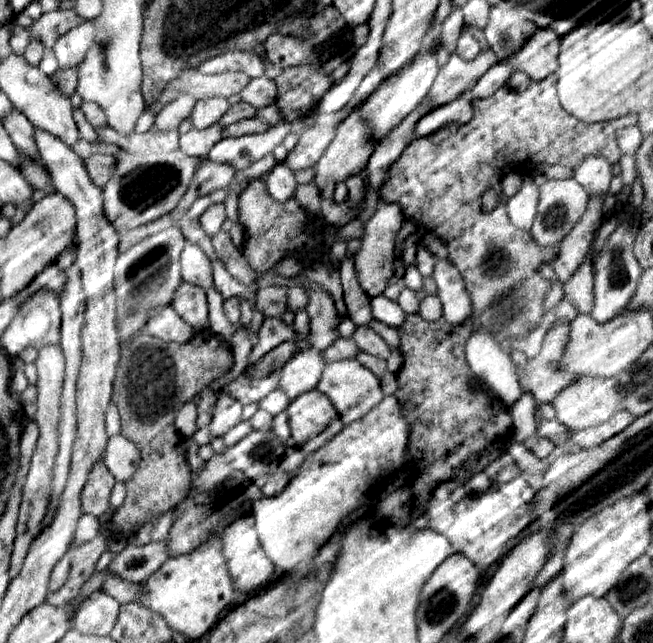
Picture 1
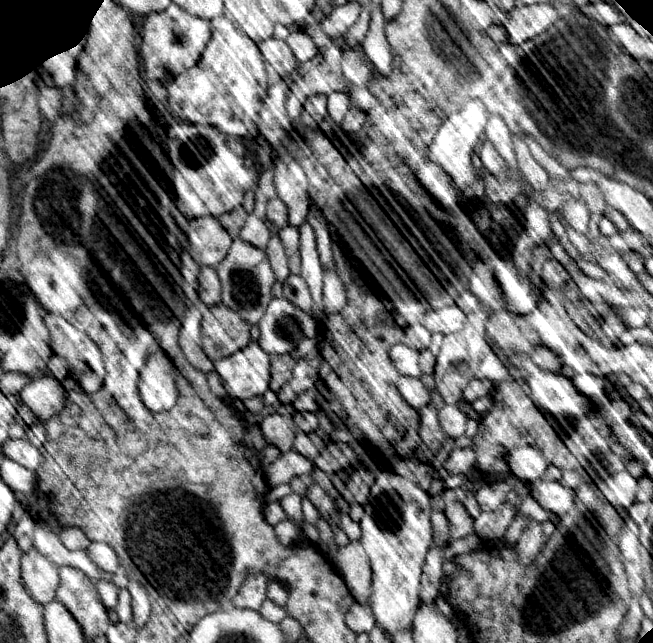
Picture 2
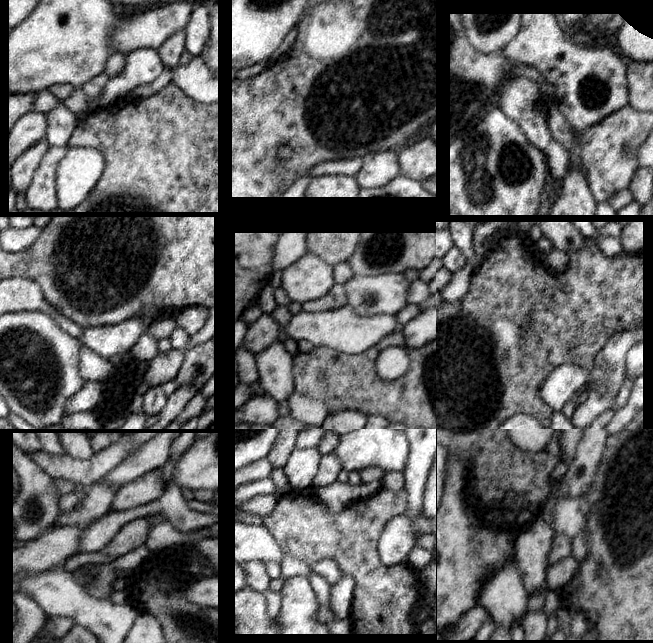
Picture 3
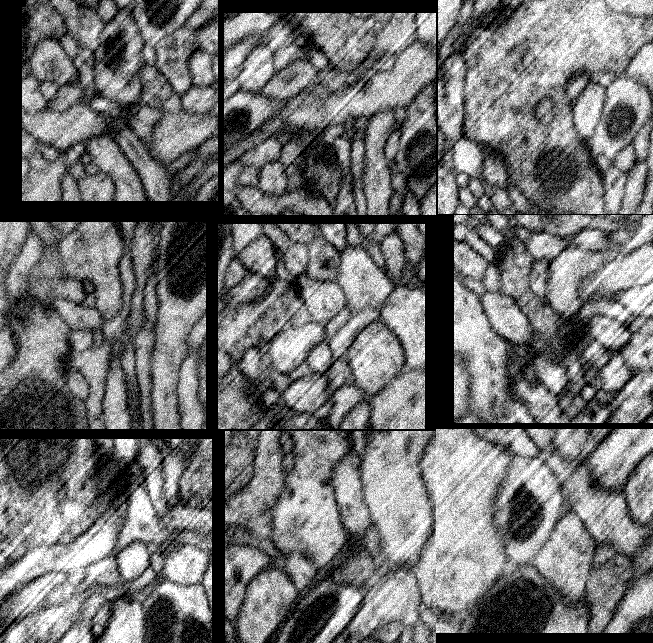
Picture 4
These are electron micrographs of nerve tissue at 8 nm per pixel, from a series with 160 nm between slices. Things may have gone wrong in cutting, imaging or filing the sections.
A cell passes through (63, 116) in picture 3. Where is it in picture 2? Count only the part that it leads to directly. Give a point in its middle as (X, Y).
(48, 543)

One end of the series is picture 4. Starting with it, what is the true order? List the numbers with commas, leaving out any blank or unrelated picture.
4, 1, 2, 3

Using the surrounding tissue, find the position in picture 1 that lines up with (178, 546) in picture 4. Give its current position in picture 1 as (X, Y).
(89, 588)

